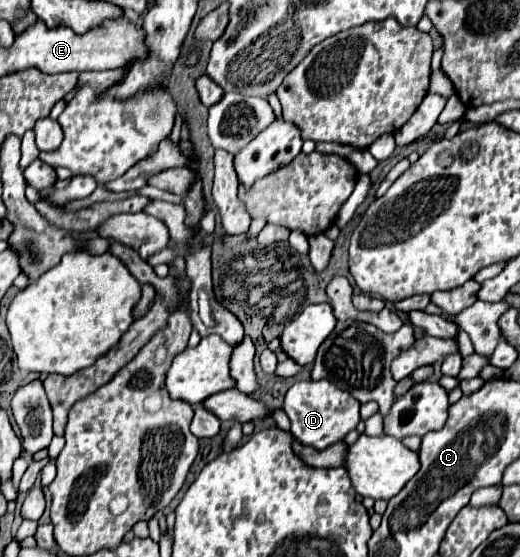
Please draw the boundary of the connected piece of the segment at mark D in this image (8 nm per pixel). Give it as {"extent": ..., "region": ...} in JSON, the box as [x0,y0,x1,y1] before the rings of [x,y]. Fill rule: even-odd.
{"extent":[284,381,360,449],"region":[[[298,381],[294,383],[284,399],[284,411],[290,417],[292,423],[292,435],[312,449],[326,449],[332,443],[338,443],[344,439],[344,435],[352,429],[356,429],[360,421],[360,403],[348,395],[346,391],[334,387],[330,381]]]}

